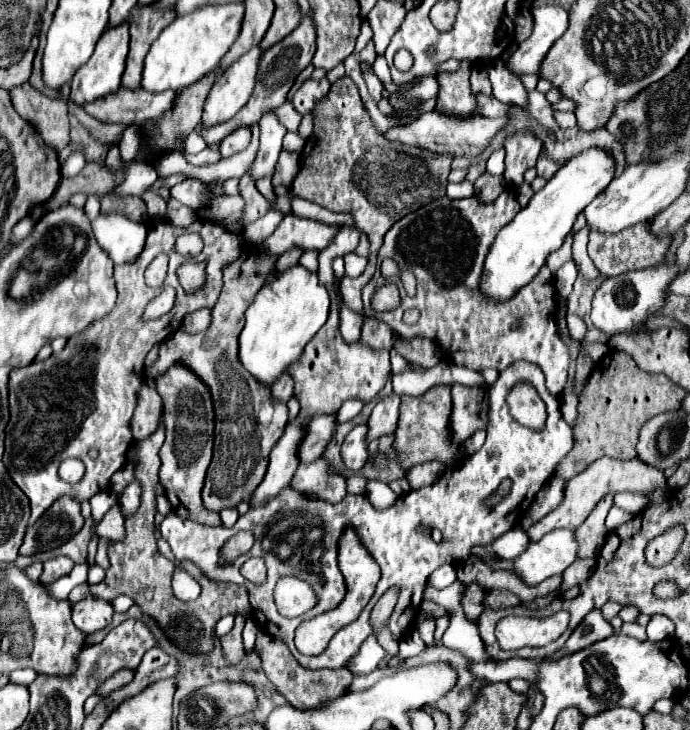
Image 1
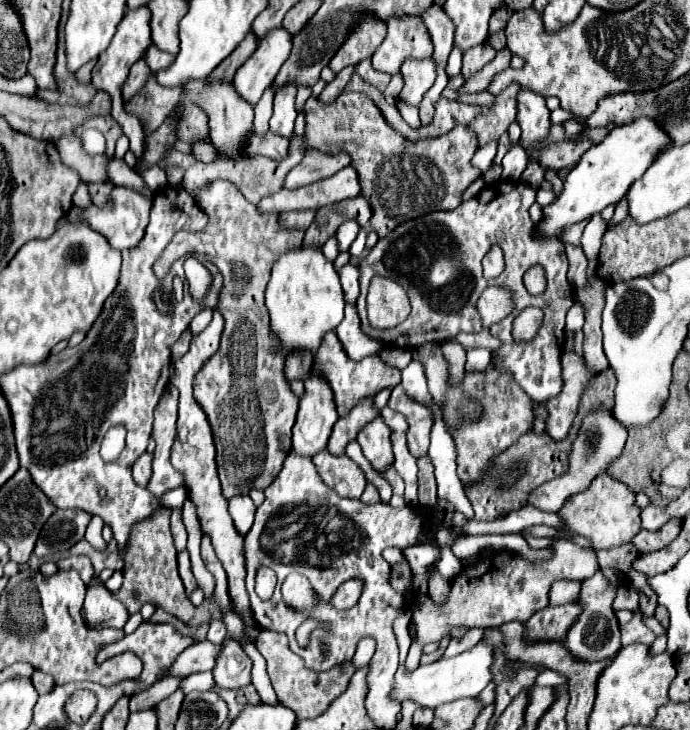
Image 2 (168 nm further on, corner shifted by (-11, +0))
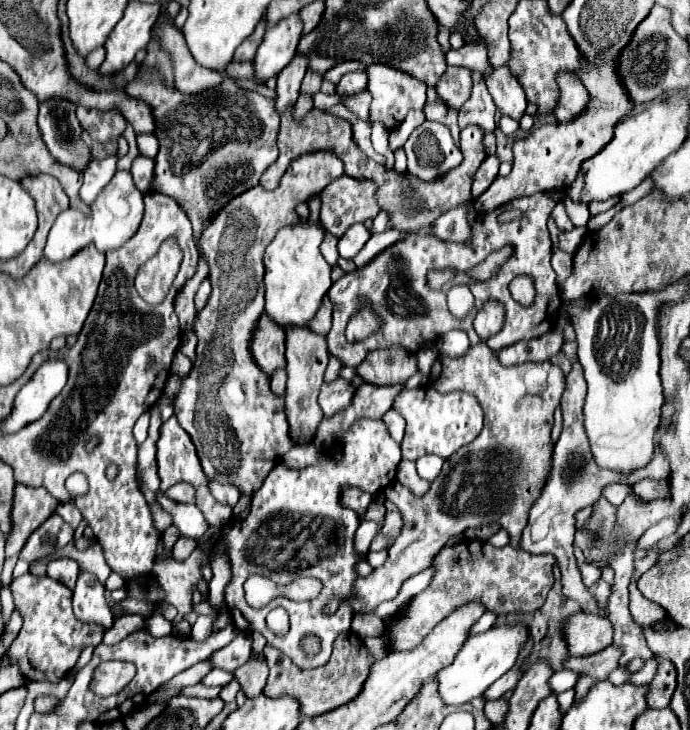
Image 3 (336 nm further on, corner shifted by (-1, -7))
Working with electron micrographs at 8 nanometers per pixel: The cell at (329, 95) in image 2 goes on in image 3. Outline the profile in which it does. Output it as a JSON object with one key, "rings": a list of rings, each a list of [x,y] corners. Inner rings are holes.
{"rings":[[[365,70],[349,72],[337,84],[339,96],[351,96],[351,94],[359,94],[359,92],[365,92],[365,90],[367,90],[367,72]]]}

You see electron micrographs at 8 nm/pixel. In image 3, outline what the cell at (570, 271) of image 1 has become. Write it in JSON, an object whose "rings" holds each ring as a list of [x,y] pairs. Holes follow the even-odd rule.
{"rings":[[[563,196],[561,198],[561,204],[565,206],[565,212],[569,216],[569,220],[577,226],[585,226],[589,222],[589,210],[585,204],[579,204],[579,202],[573,202],[569,196]]]}

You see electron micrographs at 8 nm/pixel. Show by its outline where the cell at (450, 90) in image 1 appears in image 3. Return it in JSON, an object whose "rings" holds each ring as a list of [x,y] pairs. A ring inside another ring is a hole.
{"rings":[[[449,66],[435,86],[439,100],[451,110],[459,110],[465,104],[465,100],[470,97],[471,89],[471,70],[455,66]]]}

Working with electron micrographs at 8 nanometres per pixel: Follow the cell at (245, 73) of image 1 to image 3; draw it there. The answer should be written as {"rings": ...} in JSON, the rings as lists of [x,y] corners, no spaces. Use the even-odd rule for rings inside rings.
{"rings":[[[299,12],[267,28],[267,34],[255,54],[255,76],[259,82],[267,82],[293,60],[301,34],[303,22]]]}

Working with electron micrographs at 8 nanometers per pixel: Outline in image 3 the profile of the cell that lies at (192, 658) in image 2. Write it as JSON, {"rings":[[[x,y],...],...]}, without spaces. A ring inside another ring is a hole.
{"rings":[[[239,632],[237,638],[225,646],[223,650],[217,650],[209,660],[215,668],[225,668],[229,672],[233,672],[235,668],[239,668],[241,664],[245,664],[247,660],[253,658],[253,638],[249,632]]]}

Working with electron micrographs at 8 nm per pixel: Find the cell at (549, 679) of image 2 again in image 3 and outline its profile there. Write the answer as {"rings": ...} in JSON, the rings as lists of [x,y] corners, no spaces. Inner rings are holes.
{"rings":[[[565,668],[561,672],[555,672],[555,676],[551,680],[551,688],[553,688],[555,694],[559,694],[559,692],[565,692],[565,690],[573,688],[577,684],[577,680],[579,680],[579,674]]]}

